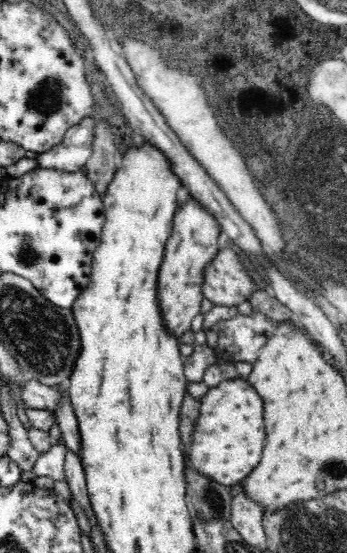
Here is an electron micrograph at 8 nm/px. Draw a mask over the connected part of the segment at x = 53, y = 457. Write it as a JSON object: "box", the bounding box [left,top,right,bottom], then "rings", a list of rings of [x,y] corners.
{"box":[21,433,67,482],"rings":[[[60,433],[59,438],[52,440],[47,452],[42,453],[31,471],[21,471],[21,482],[33,482],[37,477],[48,477],[52,480],[65,480],[64,461],[67,447]]]}

